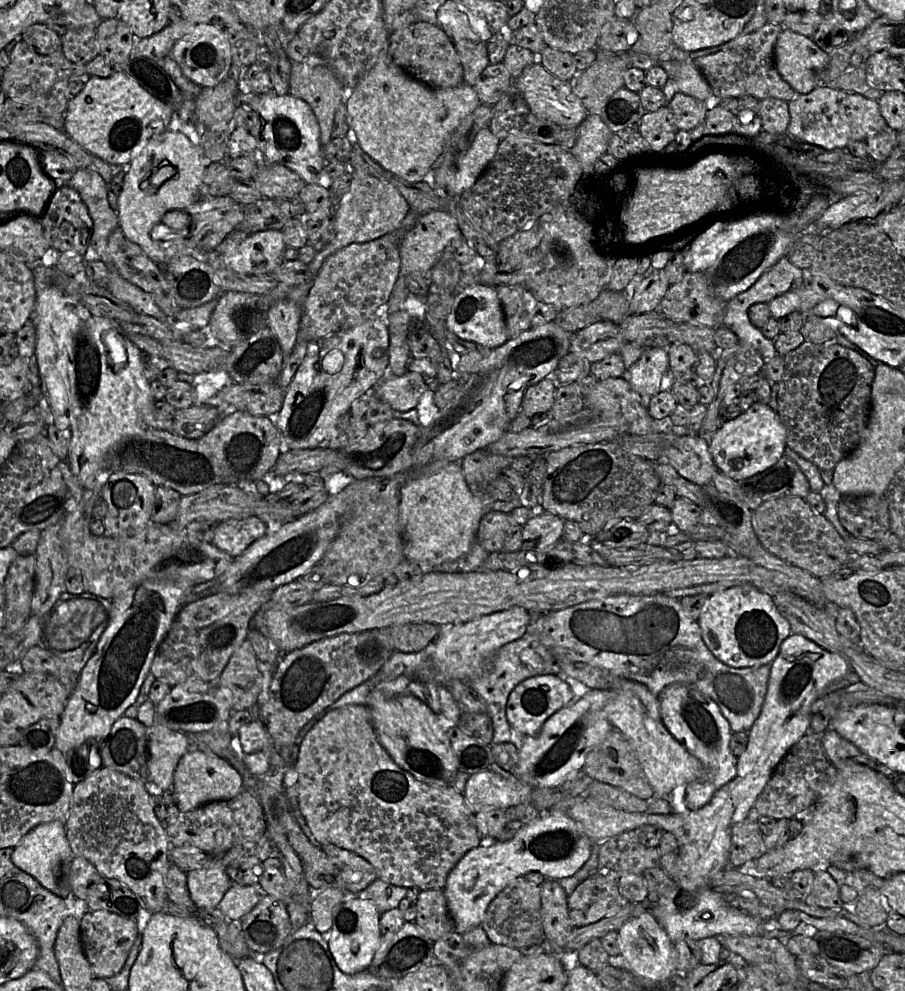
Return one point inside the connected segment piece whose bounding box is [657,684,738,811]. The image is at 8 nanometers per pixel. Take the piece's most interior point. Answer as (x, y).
(694, 720)

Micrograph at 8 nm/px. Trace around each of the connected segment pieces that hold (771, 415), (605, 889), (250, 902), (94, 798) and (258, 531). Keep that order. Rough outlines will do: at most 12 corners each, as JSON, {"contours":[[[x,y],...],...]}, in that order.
{"contours":[[[757,402],[722,421],[708,448],[738,482],[784,455],[776,411]],[[599,871],[567,896],[574,928],[626,904],[617,874]],[[234,882],[218,907],[239,922],[259,902],[259,884]],[[102,767],[75,785],[74,856],[164,911],[171,844],[146,786]],[[257,517],[218,523],[212,544],[236,558],[267,533]]]}

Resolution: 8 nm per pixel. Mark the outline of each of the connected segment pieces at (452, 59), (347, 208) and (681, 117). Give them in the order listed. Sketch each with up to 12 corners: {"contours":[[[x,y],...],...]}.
{"contours":[[[416,21],[389,35],[388,53],[433,88],[463,83],[453,41]],[[350,168],[323,259],[395,231],[410,211],[388,181]],[[677,92],[667,106],[677,130],[704,123],[703,101]]]}

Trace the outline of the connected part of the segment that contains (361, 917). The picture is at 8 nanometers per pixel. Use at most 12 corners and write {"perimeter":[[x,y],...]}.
{"perimeter":[[346,894],[327,942],[336,965],[368,969],[382,939],[375,904]]}

